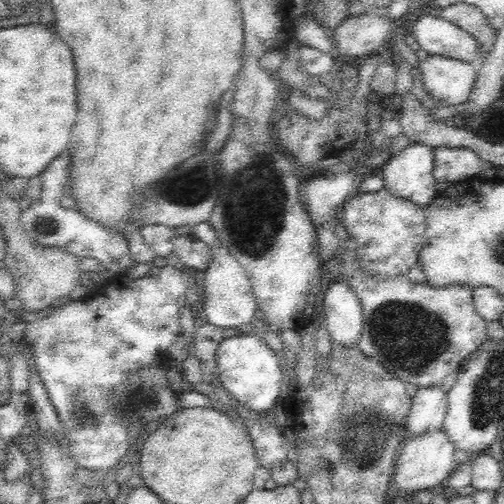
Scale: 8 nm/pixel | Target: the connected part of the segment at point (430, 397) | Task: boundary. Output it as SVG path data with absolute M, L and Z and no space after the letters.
M441 387L419 388L411 398L411 408L405 418L407 436L410 438L442 429L447 405L447 393Z

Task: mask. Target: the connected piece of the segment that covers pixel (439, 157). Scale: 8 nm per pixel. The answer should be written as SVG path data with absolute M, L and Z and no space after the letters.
M438 147L434 149L433 175L436 182L458 181L489 174L490 169L482 159L469 148Z

